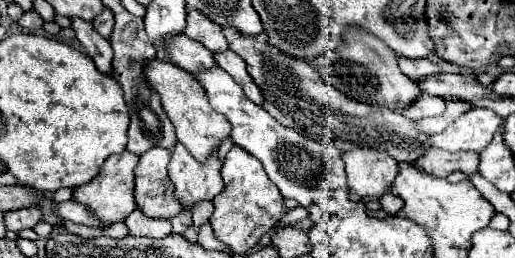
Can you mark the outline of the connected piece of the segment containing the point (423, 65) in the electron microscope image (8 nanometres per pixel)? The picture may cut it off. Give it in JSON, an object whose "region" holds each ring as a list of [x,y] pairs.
{"region":[[[398,57],[398,65],[402,69],[402,73],[410,79],[424,79],[424,77],[430,77],[430,75],[436,75],[440,69],[438,65],[430,63],[428,59],[406,59],[406,57]]]}

